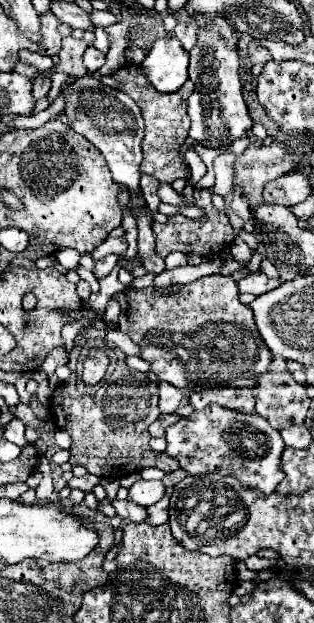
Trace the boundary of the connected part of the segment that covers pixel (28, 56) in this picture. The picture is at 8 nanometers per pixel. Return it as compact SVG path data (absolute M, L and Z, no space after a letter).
M20 50L18 56L20 56L20 62L24 62L24 64L32 64L32 66L40 68L40 72L48 72L48 70L54 66L54 64L52 64L52 58L44 56L44 54L38 54L38 52Z

